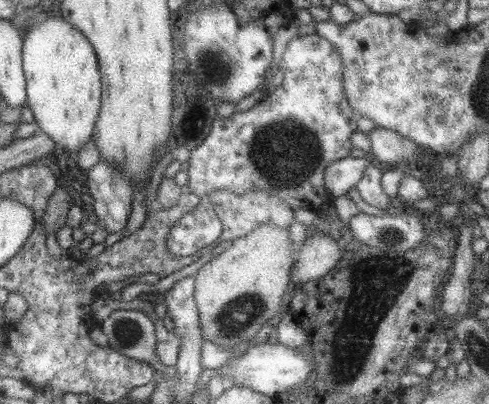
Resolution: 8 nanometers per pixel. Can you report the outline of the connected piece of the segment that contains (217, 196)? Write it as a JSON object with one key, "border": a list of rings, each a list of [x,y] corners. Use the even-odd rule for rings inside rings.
{"border":[[[258,189],[256,191],[247,191],[242,195],[236,195],[229,191],[215,191],[209,195],[209,199],[214,213],[219,216],[221,221],[223,231],[219,236],[220,239],[224,239],[224,243],[248,235],[250,230],[254,231],[255,227],[263,223],[287,228],[293,222],[293,209],[273,193],[264,193]]]}

